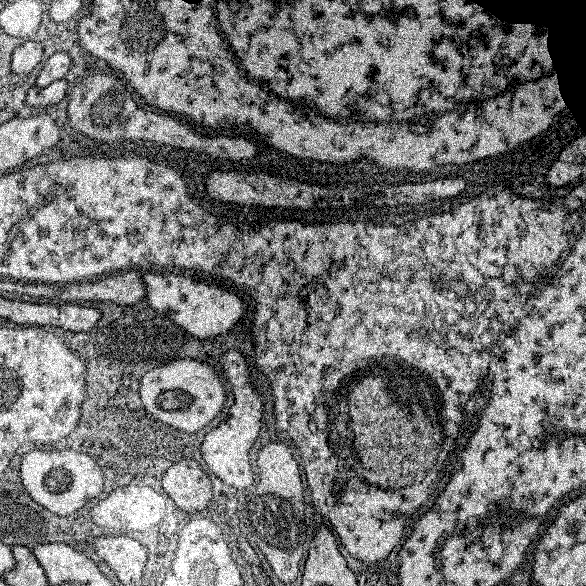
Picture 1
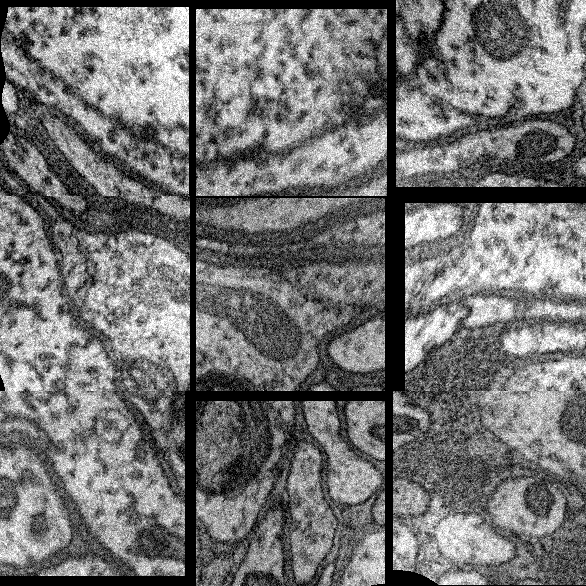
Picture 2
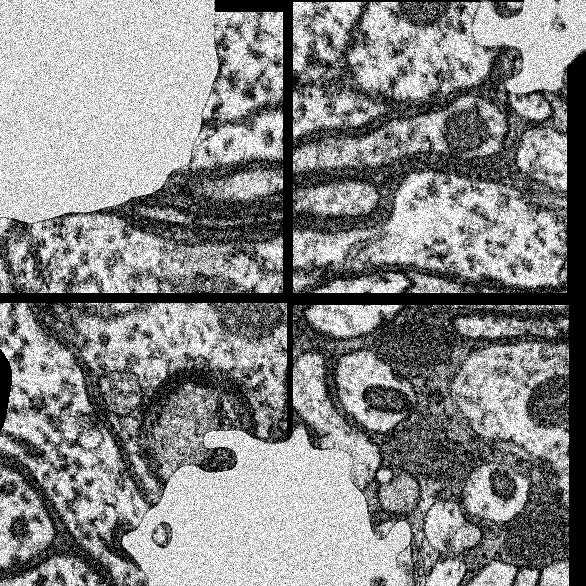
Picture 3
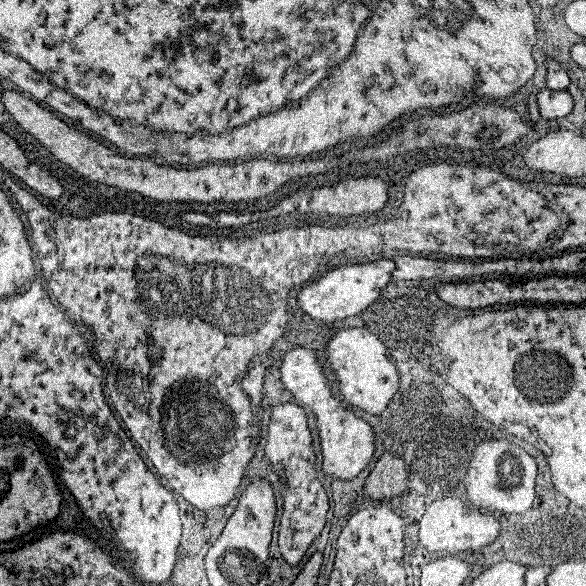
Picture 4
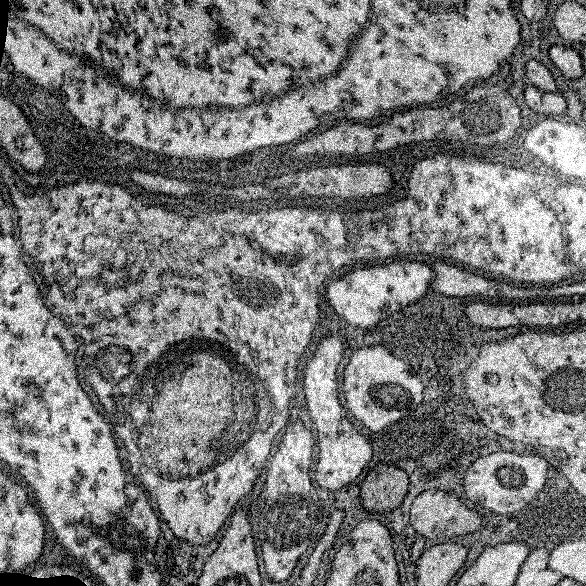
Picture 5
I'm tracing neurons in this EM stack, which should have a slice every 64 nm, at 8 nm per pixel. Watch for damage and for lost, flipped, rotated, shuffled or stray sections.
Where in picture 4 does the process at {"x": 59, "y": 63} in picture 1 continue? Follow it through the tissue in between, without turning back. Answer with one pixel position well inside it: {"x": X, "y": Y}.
{"x": 557, "y": 79}

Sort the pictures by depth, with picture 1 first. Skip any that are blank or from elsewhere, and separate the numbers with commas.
1, 5, 3, 2, 4

